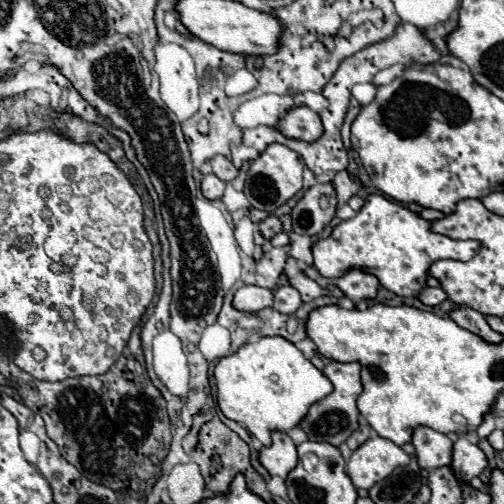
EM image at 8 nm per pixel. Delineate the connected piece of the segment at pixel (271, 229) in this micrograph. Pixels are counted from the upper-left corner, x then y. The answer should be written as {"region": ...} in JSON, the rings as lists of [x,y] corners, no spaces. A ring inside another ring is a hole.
{"region":[[[268,215],[264,221],[260,221],[260,233],[266,237],[266,239],[272,239],[274,235],[278,235],[282,229],[282,223],[276,215]]]}

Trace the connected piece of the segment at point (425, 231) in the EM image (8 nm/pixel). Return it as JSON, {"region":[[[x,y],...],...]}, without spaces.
{"region":[[[368,195],[366,205],[348,221],[338,223],[332,233],[312,247],[314,267],[322,277],[342,277],[352,269],[362,269],[378,277],[380,285],[398,297],[418,297],[426,287],[428,269],[438,259],[470,261],[480,249],[480,241],[460,241],[434,233],[432,223],[418,213],[386,199]]]}

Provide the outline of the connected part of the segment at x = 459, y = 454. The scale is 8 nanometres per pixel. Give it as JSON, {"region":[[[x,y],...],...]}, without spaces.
{"region":[[[460,435],[454,443],[454,459],[452,459],[452,469],[456,477],[468,483],[472,477],[478,477],[486,467],[488,467],[488,459],[482,453],[482,449],[470,443],[464,435]]]}

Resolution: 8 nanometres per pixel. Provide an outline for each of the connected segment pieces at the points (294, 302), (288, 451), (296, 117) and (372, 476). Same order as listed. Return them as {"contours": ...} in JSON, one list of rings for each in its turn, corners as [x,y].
{"contours":[[[[286,285],[286,287],[278,287],[278,289],[274,291],[274,305],[272,305],[272,307],[274,307],[278,313],[290,315],[290,313],[294,313],[300,305],[302,305],[300,293],[298,293],[294,287]]],[[[274,431],[272,433],[272,445],[260,451],[260,463],[268,469],[270,475],[278,475],[278,477],[286,479],[288,473],[298,463],[294,441],[286,433]]],[[[294,107],[294,109],[290,109],[280,119],[276,129],[280,133],[284,133],[286,137],[290,137],[290,139],[300,139],[300,141],[308,141],[308,143],[320,139],[322,133],[324,133],[320,115],[314,113],[308,107]]],[[[374,437],[352,453],[346,471],[354,487],[370,489],[372,485],[388,477],[392,469],[408,465],[408,461],[410,457],[398,445],[394,445],[384,437]]]]}

